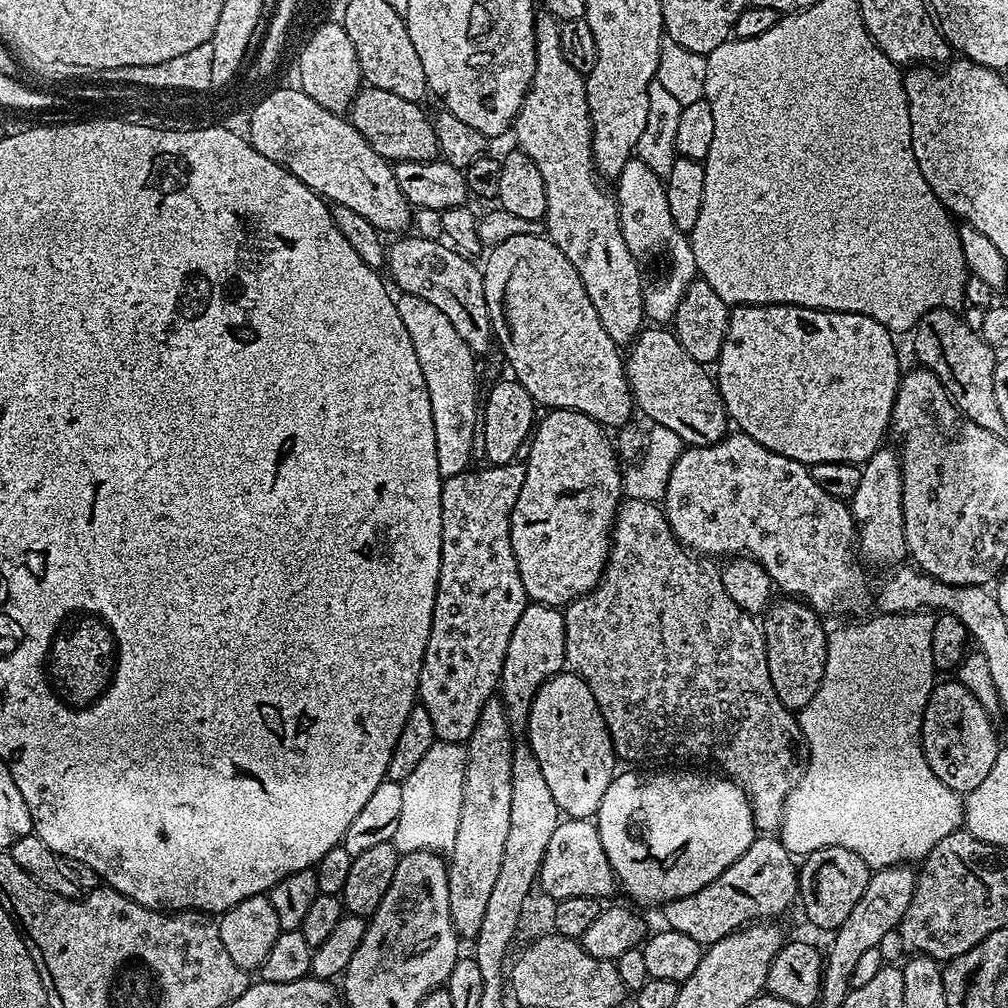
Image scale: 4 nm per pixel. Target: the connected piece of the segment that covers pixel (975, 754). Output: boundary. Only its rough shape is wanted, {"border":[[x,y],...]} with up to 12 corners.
{"border":[[959,680],[933,687],[922,718],[926,762],[970,793],[1002,747]]}

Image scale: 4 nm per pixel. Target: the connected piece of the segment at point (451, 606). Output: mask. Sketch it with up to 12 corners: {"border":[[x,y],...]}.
{"border":[[520,462],[440,485],[418,700],[463,745],[530,602],[508,537]]}

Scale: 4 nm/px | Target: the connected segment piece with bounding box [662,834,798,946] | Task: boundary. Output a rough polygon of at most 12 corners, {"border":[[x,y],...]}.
{"border":[[757,835],[714,882],[663,905],[707,946],[798,900],[798,864]]}

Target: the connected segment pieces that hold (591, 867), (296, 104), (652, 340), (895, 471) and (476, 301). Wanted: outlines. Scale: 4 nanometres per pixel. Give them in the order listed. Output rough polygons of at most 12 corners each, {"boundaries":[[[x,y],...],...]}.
{"boundaries":[[[561,819],[538,888],[552,902],[618,892],[591,819]],[[299,87],[250,112],[247,139],[381,234],[413,223],[383,160]],[[641,328],[635,407],[694,448],[729,435],[715,379],[675,331]],[[895,447],[861,467],[850,501],[858,552],[872,564],[908,556]],[[443,239],[386,248],[403,295],[442,310],[472,352],[494,348],[483,271]]]}

